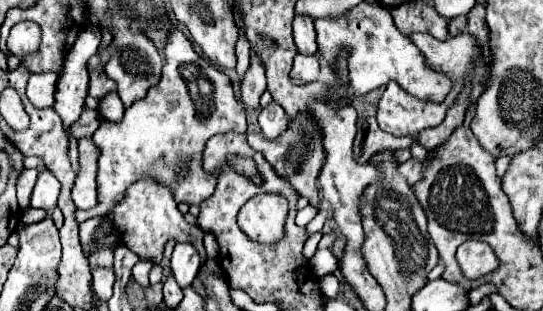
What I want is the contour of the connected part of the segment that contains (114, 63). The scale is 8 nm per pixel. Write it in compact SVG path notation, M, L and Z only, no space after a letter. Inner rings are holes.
M113 16L111 32L115 36L113 44L111 44L113 56L105 66L105 74L117 82L117 86L119 86L117 94L123 100L123 104L131 106L135 100L141 100L153 84L159 82L163 62L161 62L161 56L159 56L157 48L151 44L151 40L145 34L141 34L137 30L131 30L129 24L125 22L125 18Z

